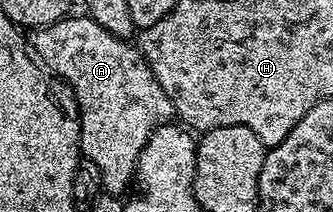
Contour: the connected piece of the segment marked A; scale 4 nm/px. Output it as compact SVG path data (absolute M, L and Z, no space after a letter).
M66 16L50 26L36 27L28 35L27 46L32 57L50 75L56 76L73 91L73 98L81 115L82 155L89 158L95 168L99 168L104 193L109 196L121 196L130 189L139 152L143 152L143 144L147 144L153 130L174 121L175 111L167 92L159 88L155 72L151 72L147 60L132 41L115 37L91 17L73 17Z

